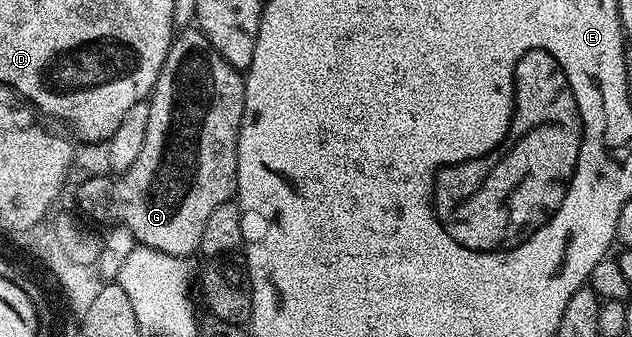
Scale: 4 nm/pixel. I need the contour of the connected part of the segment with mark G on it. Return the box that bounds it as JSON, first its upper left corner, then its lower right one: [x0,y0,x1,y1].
[77,28,245,258]

